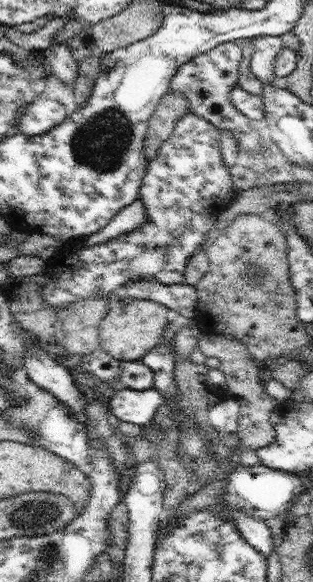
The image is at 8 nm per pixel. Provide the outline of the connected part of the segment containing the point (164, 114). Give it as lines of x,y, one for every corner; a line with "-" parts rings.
169,90
160,99
156,111
150,117
148,133
144,140
147,162
158,153
158,148
172,135
178,120
188,113
190,113
190,106
182,92

